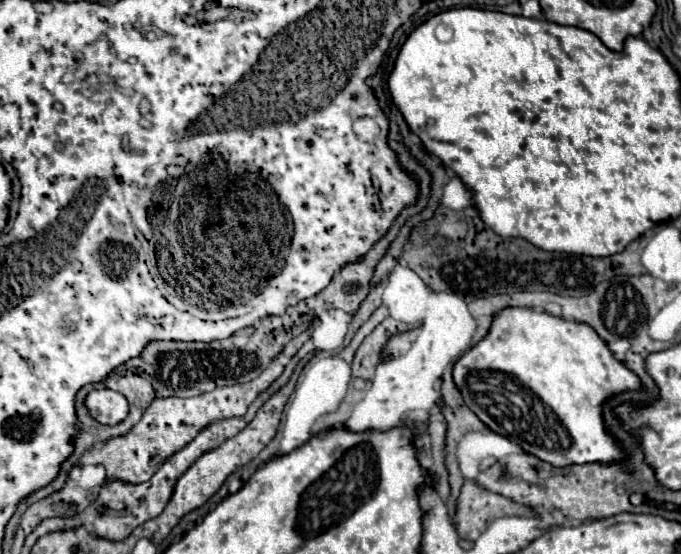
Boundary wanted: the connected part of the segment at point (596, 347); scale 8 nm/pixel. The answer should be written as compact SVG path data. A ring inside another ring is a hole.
M505 308L495 316L491 332L457 360L453 378L465 396L465 404L485 426L489 426L489 430L507 436L539 460L565 468L591 462L623 464L629 458L625 446L611 436L603 420L603 406L621 392L641 390L643 384L635 372L611 354L607 342L587 324L569 322L531 308ZM507 394L519 394L519 408Z

